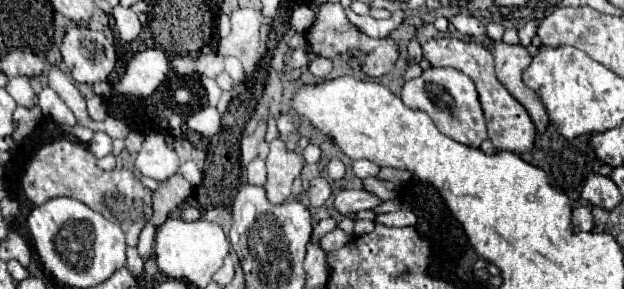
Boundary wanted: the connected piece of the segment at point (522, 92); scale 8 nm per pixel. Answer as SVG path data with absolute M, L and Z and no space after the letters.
M495 40L493 56L495 56L495 72L499 82L511 92L513 98L517 98L527 108L531 120L535 122L537 132L543 134L549 126L545 106L539 102L533 90L529 90L521 80L523 70L531 64L531 54L521 44L505 44L503 40Z

